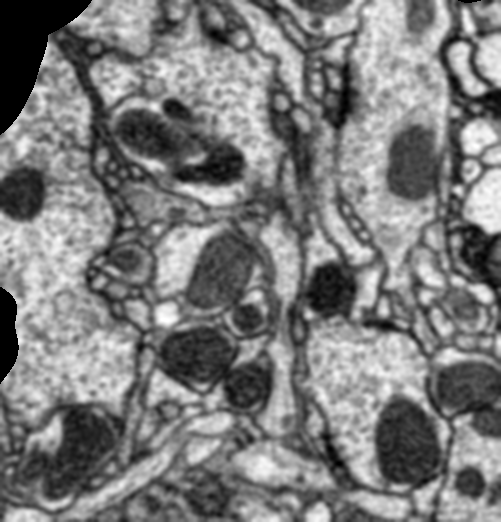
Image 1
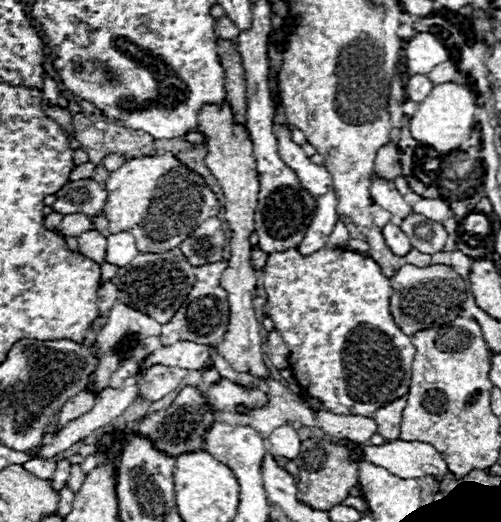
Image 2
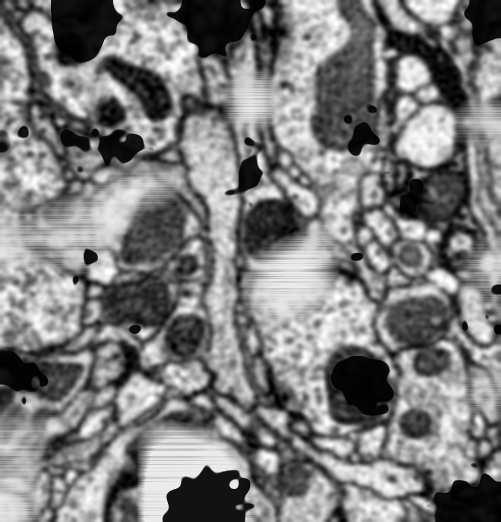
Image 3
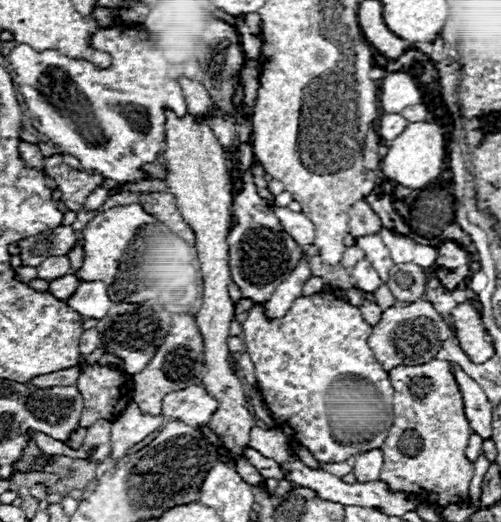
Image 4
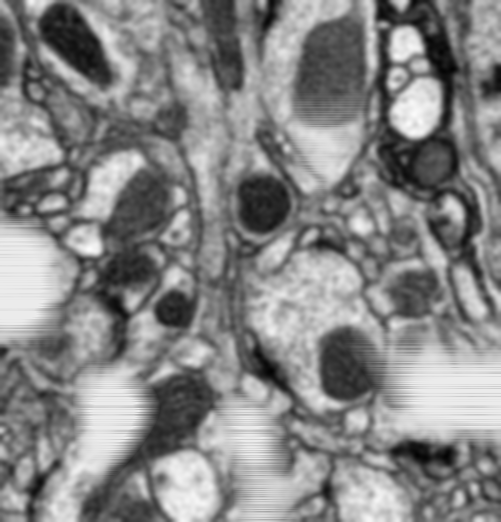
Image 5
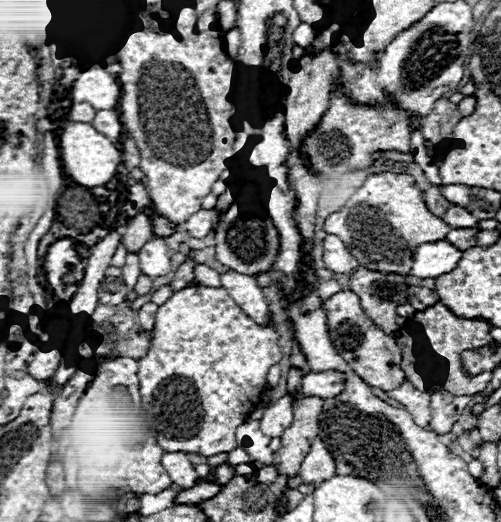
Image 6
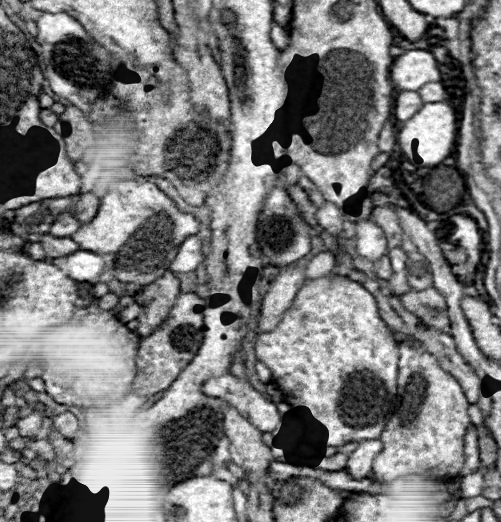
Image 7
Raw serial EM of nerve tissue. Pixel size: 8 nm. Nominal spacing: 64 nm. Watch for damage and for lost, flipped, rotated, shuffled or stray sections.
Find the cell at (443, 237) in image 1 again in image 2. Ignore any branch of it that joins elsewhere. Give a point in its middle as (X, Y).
(387, 161)

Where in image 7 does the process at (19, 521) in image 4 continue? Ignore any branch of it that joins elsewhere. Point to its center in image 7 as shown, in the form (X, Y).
(5, 476)

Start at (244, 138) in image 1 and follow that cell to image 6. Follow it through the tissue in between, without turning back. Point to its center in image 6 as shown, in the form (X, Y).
(427, 59)

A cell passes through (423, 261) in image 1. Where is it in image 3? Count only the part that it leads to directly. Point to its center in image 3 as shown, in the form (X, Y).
(376, 219)

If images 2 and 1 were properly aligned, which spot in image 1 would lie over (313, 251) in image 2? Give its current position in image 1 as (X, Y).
(355, 328)

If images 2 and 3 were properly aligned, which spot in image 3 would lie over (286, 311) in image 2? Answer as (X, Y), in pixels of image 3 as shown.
(270, 329)

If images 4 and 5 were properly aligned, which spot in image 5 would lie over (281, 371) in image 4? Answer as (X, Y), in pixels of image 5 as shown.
(275, 318)

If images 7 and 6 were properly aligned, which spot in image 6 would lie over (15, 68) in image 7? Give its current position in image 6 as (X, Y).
(496, 54)

